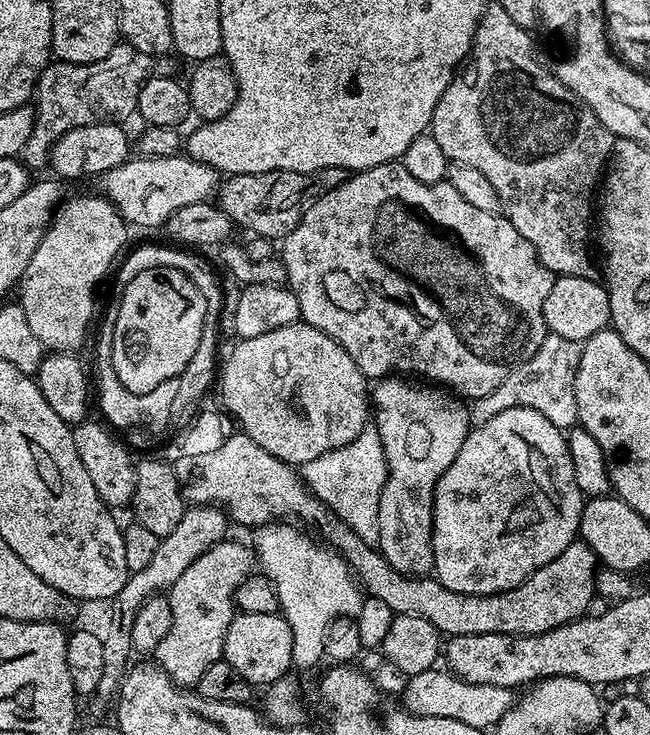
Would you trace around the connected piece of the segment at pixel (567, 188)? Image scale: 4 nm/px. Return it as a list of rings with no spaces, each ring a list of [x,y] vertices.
[[[494,2],[485,3],[484,12],[480,15],[480,21],[472,39],[472,51],[458,74],[453,76],[450,86],[446,86],[442,98],[438,98],[438,106],[434,106],[430,135],[434,138],[434,142],[438,142],[438,146],[442,146],[442,154],[446,154],[449,162],[462,166],[474,166],[474,170],[482,170],[482,174],[486,174],[490,186],[494,186],[498,194],[503,215],[507,216],[514,230],[518,230],[518,234],[522,234],[522,238],[526,238],[526,242],[534,246],[538,258],[553,274],[595,277],[598,272],[598,264],[597,261],[596,264],[592,261],[592,248],[588,245],[588,239],[591,236],[593,239],[594,236],[594,193],[601,183],[602,173],[605,171],[608,157],[612,154],[612,147],[617,137],[613,136],[610,130],[606,130],[606,126],[602,126],[594,110],[590,110],[590,106],[583,104],[574,94],[574,90],[570,90],[556,77],[555,71],[548,69],[547,72],[540,65],[540,60],[536,57],[536,48],[528,36],[531,36],[529,29],[518,26],[518,22],[514,22],[514,18],[510,18],[510,14],[502,10],[502,6]]]

